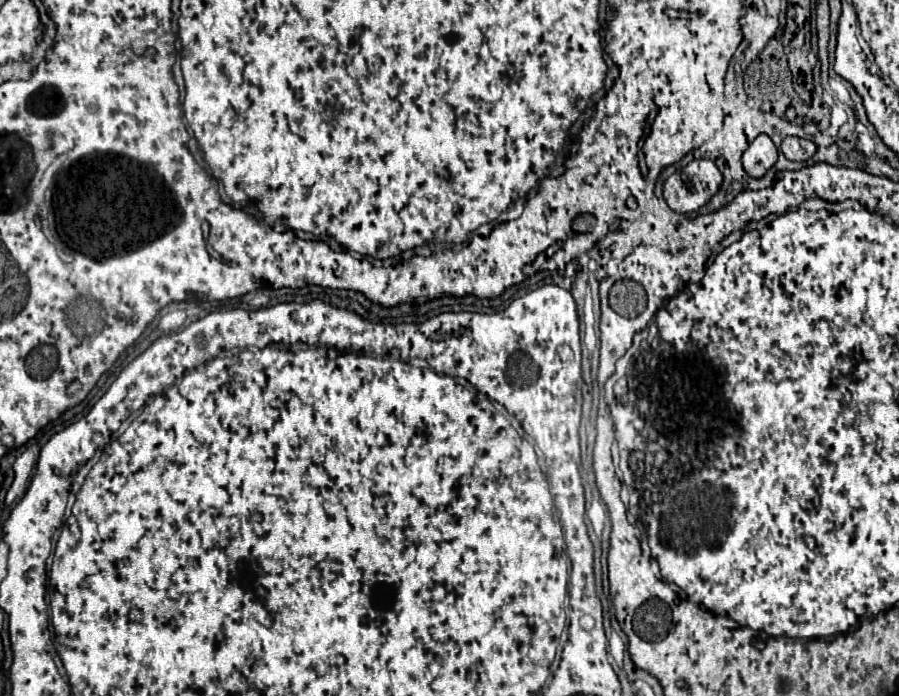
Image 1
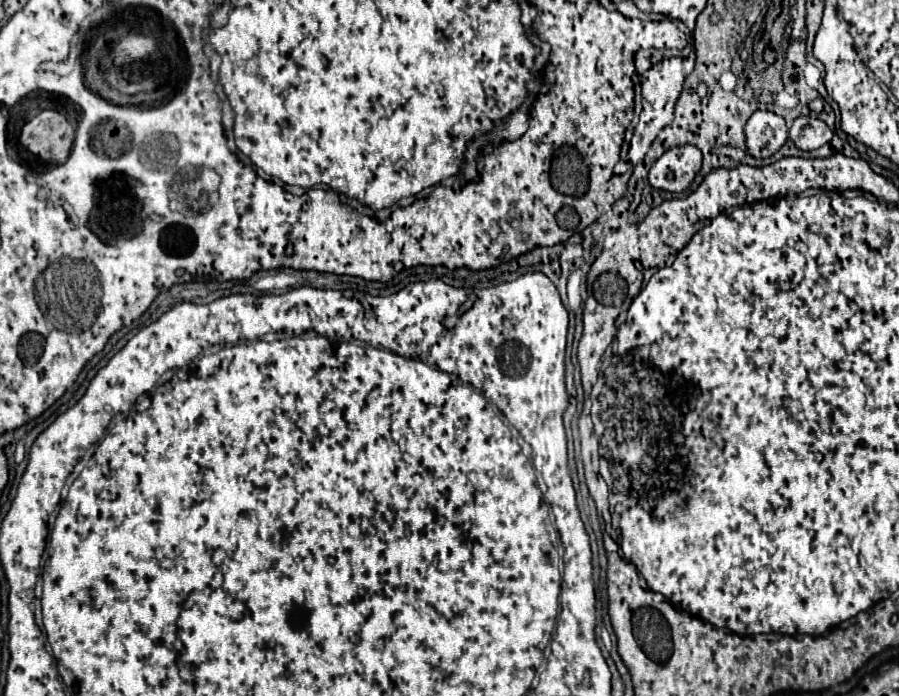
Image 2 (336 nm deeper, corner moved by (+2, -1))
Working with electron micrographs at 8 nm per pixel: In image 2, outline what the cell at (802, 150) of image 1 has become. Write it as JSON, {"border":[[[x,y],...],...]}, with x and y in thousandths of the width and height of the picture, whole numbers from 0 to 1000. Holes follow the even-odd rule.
{"border":[[[888,168],[879,185],[879,200],[888,214],[905,217],[925,200],[925,188],[908,168]]]}

